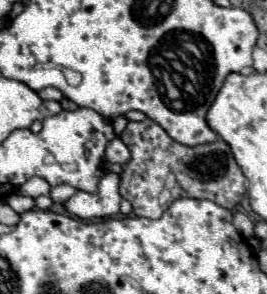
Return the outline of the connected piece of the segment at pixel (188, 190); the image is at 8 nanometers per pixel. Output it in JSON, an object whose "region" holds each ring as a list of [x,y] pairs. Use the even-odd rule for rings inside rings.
{"region":[[[145,118],[143,122],[127,122],[121,140],[131,152],[131,160],[121,172],[121,196],[133,204],[133,212],[145,218],[161,218],[165,208],[177,198],[205,198],[233,210],[245,194],[245,176],[237,166],[233,152],[225,140],[199,144],[189,148],[175,142],[159,124]]]}

